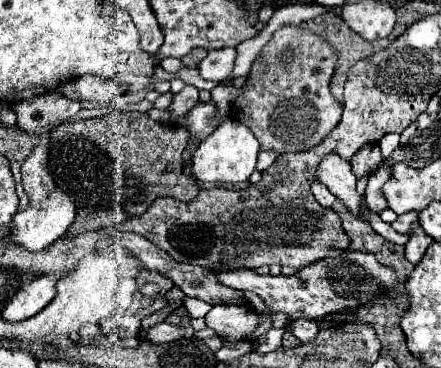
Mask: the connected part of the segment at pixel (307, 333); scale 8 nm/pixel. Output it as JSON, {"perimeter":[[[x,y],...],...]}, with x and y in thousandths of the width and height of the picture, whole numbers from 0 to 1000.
{"perimeter":[[[676,861],[676,867],[653,867],[653,894],[662,894],[662,905],[680,927],[698,927],[698,921],[712,921],[712,910],[721,905],[721,878],[717,867]]]}

